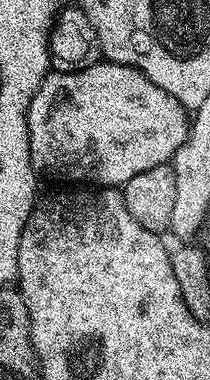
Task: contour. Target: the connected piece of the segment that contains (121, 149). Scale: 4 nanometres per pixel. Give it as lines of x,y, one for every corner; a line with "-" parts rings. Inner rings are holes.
102,59
83,71
50,72
37,88
27,111
29,150
34,170
46,169
57,177
93,187
124,187
139,175
139,171
170,164
185,142
189,126
187,110
171,94
163,91
163,87
155,87
147,75
130,65
120,65
108,59

